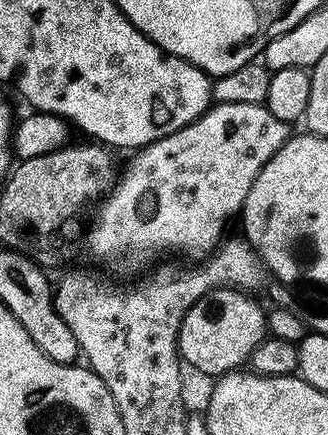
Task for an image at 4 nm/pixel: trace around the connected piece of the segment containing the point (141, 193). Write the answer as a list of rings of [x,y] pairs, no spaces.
[[[214,103],[206,108],[206,111],[196,121],[192,121],[188,125],[184,125],[184,129],[180,129],[176,133],[172,133],[168,137],[160,137],[155,143],[149,143],[147,147],[137,148],[133,152],[134,155],[126,163],[126,168],[121,168],[120,174],[117,176],[116,182],[110,188],[108,194],[97,204],[98,216],[94,219],[94,224],[90,227],[90,232],[86,235],[86,247],[98,259],[111,259],[112,262],[131,263],[132,266],[138,267],[141,263],[146,263],[149,259],[157,257],[161,251],[179,251],[182,255],[194,259],[190,261],[201,261],[206,258],[207,254],[214,250],[223,242],[224,236],[227,234],[226,226],[230,223],[230,218],[237,216],[242,210],[244,201],[248,197],[248,189],[252,189],[252,181],[256,181],[256,177],[260,173],[260,169],[264,169],[264,165],[268,160],[276,154],[280,148],[286,144],[286,140],[291,138],[291,128],[284,121],[280,121],[276,117],[272,117],[272,113],[265,105],[257,103],[256,105],[228,105],[227,103]]]

